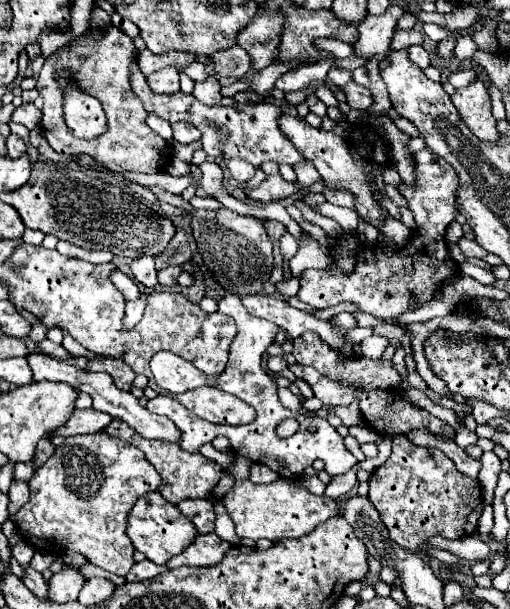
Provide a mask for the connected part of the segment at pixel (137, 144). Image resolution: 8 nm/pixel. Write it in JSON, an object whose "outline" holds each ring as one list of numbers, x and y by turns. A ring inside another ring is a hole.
{"outline":[[112,24,106,26,102,34,104,36,100,38,94,38,92,34,82,34,80,38,74,38,70,44,50,54,46,64,42,66,36,90,44,98,44,108,42,108,44,136,56,152,88,154,98,164,102,164,112,172,142,172,142,174,162,172,168,160,166,154,170,152,170,144,148,128,146,124,148,112,144,110,142,100,130,88,130,66,136,62,134,40,124,36,124,32,120,32],[56,64,68,64,68,68,76,68,76,72,80,72,82,88,86,92,92,92,102,104,108,125,106,134,94,140,80,140,68,132,62,116,60,88,56,88,56,80,52,80,52,68,56,68]]}

